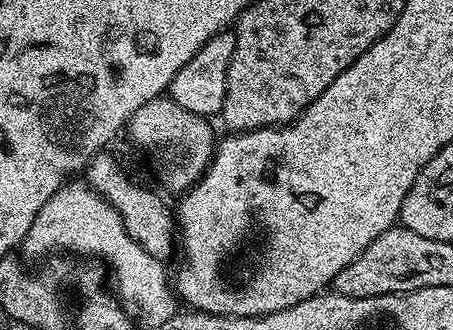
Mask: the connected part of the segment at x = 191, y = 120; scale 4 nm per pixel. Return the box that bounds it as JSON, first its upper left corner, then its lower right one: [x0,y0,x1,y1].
[127,95,213,195]

